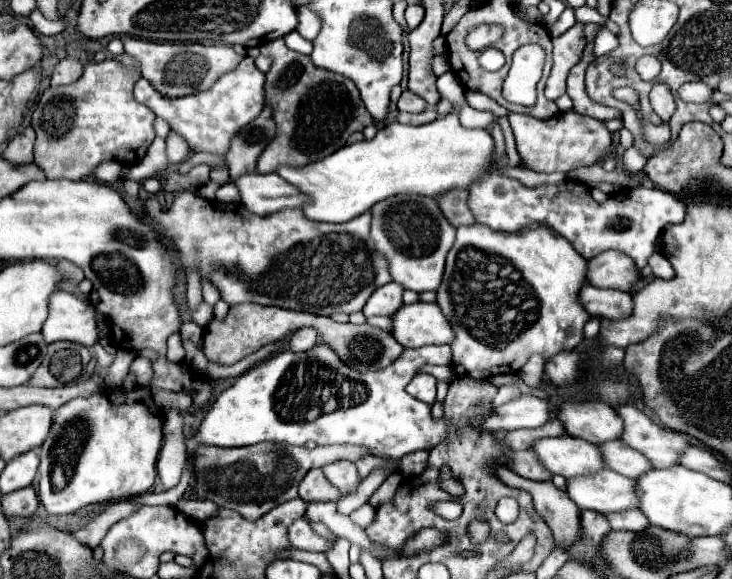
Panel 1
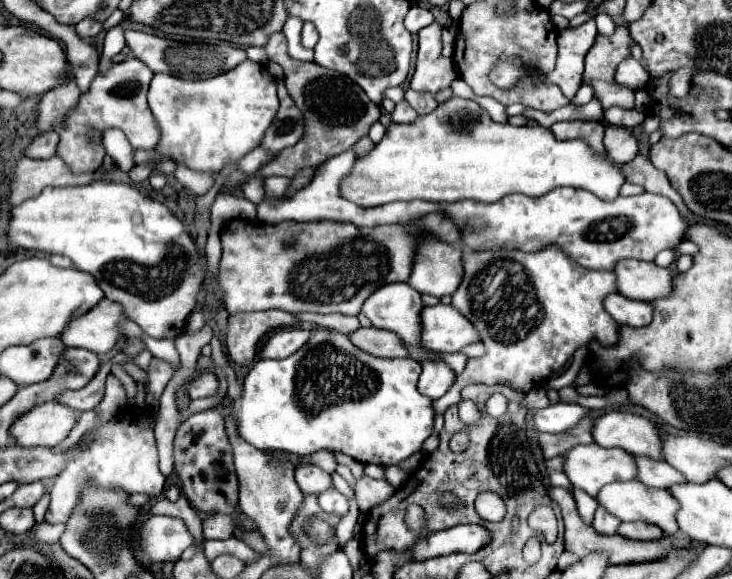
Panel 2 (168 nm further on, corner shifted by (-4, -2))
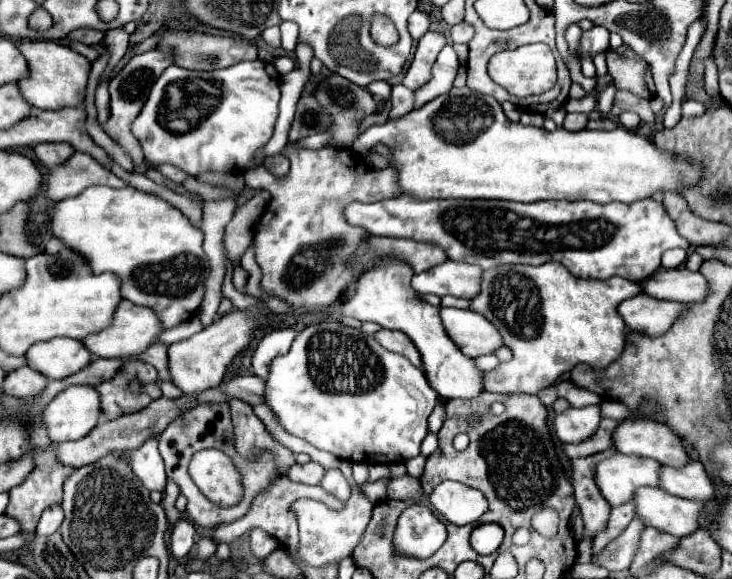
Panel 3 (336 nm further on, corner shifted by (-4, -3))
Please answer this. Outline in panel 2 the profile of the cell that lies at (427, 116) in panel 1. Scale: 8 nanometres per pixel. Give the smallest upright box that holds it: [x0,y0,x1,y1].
[392,100,418,124]

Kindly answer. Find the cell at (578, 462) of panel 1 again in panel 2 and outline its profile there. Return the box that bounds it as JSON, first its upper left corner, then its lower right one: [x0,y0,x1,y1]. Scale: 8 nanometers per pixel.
[562,442,636,496]

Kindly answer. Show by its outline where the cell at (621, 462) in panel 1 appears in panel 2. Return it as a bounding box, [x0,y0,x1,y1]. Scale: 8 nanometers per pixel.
[634,456,686,488]

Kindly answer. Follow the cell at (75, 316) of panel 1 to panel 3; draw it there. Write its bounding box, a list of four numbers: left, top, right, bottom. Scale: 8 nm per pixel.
[82,301,164,359]

